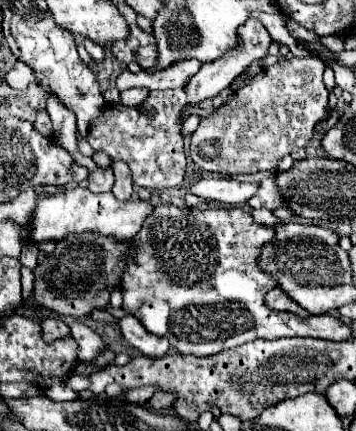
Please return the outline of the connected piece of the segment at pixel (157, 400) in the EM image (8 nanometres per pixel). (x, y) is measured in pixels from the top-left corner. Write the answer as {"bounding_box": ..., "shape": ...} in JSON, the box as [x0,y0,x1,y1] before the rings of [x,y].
{"bounding_box":[150,391,174,411],"shape":[[[158,391],[152,399],[150,399],[150,405],[158,411],[164,411],[164,409],[174,409],[174,395],[172,393],[166,393],[166,391]]]}

